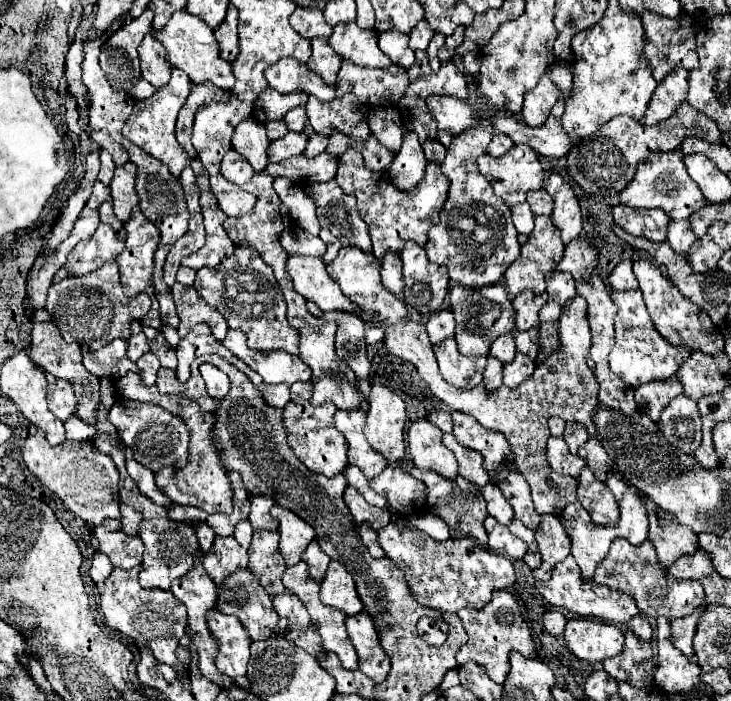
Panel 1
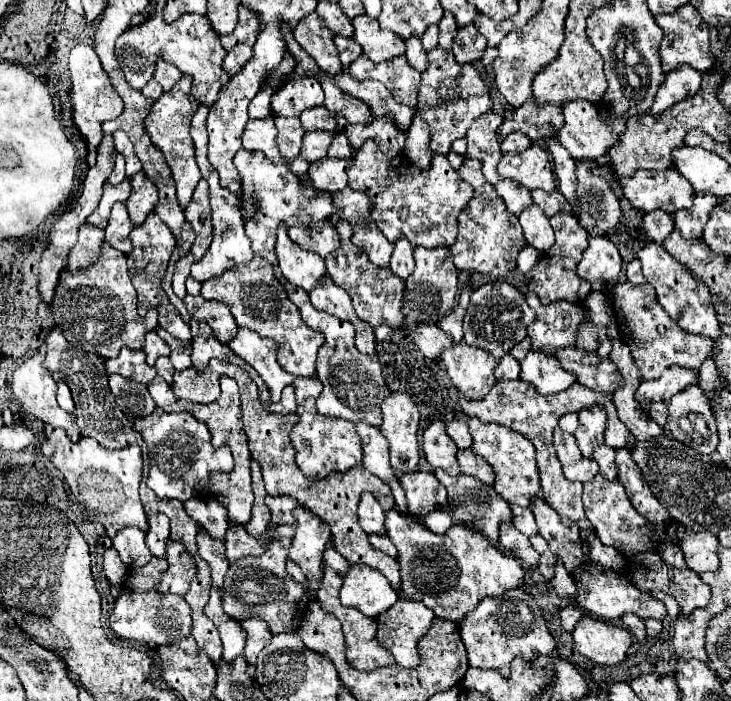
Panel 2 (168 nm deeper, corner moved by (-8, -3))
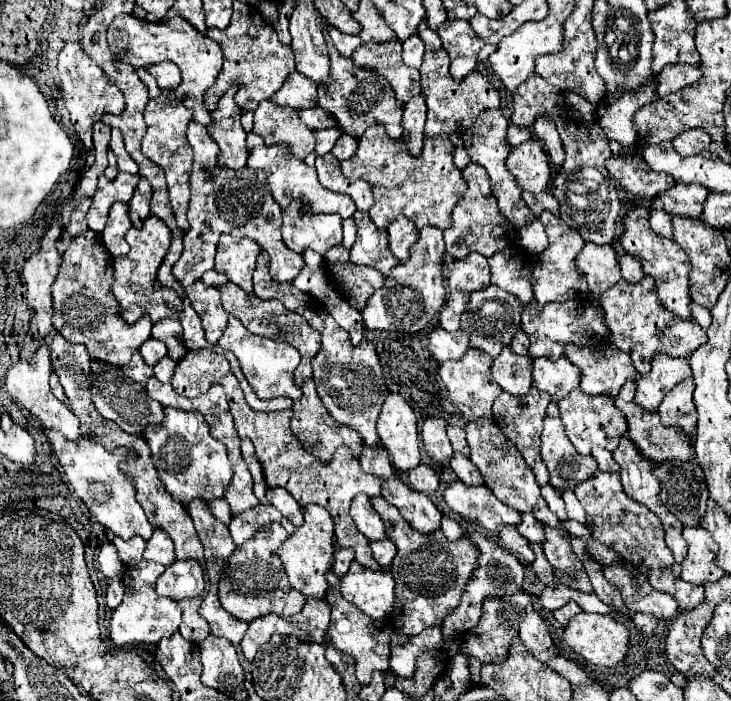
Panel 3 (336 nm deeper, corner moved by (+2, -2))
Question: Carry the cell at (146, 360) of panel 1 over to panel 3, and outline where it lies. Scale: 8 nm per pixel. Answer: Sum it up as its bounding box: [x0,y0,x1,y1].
[154,358,176,382]

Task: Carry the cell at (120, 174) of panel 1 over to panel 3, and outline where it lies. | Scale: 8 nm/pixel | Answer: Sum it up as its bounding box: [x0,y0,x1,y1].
[128,178,152,228]

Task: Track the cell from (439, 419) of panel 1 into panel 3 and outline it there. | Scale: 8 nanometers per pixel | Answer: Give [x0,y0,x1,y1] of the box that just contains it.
[446,426,470,456]

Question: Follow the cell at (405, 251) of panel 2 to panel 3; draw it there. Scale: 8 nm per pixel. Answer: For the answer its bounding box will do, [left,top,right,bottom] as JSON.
[388,216,418,264]

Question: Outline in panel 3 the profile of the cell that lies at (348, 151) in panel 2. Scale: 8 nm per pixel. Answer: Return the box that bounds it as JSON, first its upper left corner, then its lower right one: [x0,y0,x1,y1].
[332,134,358,160]

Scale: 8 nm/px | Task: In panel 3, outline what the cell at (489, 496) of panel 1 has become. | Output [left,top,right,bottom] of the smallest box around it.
[516,514,544,542]

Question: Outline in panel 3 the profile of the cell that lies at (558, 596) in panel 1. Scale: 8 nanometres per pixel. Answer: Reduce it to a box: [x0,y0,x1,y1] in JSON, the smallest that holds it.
[604,566,678,618]

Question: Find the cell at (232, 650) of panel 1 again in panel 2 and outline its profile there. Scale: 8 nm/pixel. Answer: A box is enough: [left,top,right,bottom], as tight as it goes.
[240,619,272,665]

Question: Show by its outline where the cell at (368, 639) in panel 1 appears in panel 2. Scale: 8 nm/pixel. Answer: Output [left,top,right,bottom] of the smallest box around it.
[378,599,434,667]

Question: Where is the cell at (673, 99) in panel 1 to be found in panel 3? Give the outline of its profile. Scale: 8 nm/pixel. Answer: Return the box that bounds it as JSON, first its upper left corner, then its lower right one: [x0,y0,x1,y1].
[656,64,700,98]

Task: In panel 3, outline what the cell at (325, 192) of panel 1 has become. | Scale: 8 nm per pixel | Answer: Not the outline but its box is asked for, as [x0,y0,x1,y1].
[350,210,398,276]

